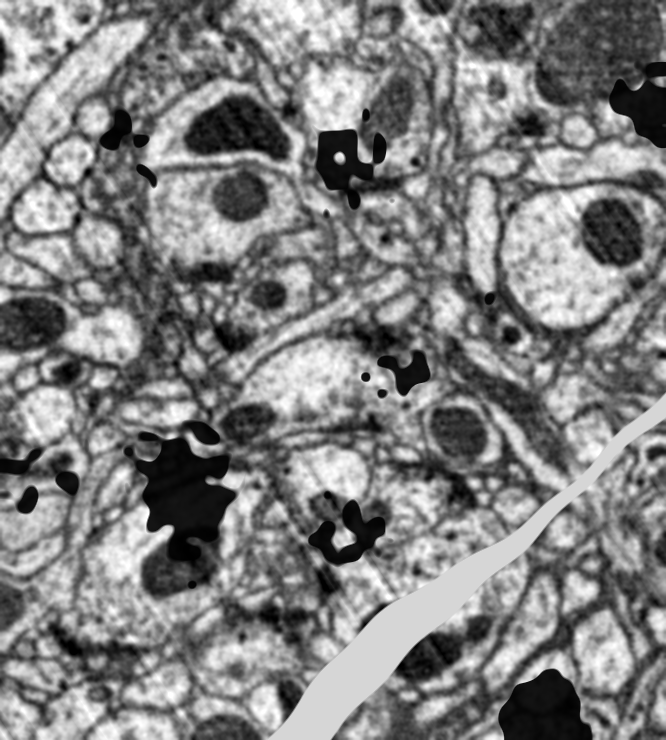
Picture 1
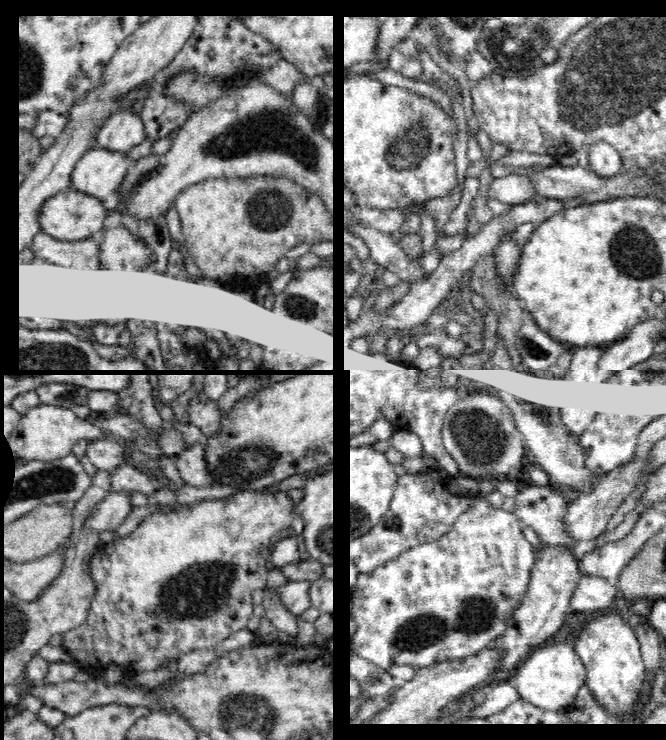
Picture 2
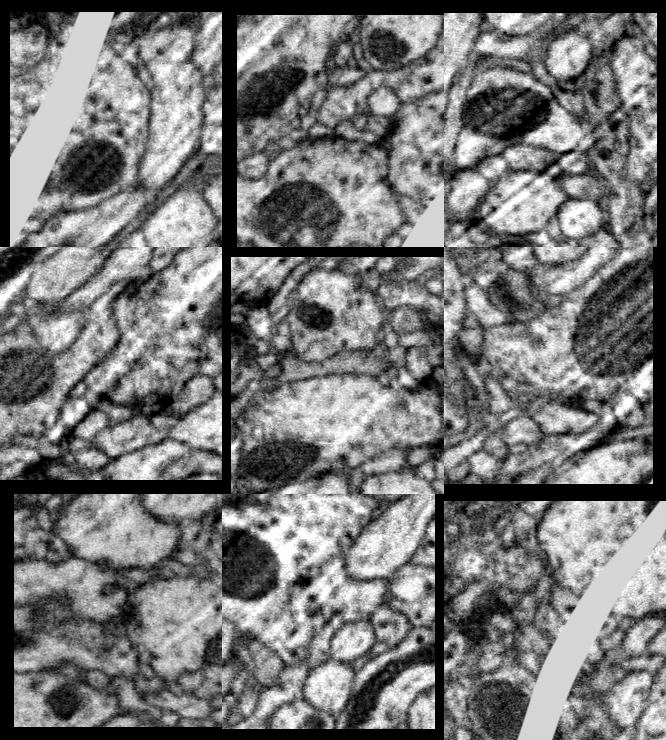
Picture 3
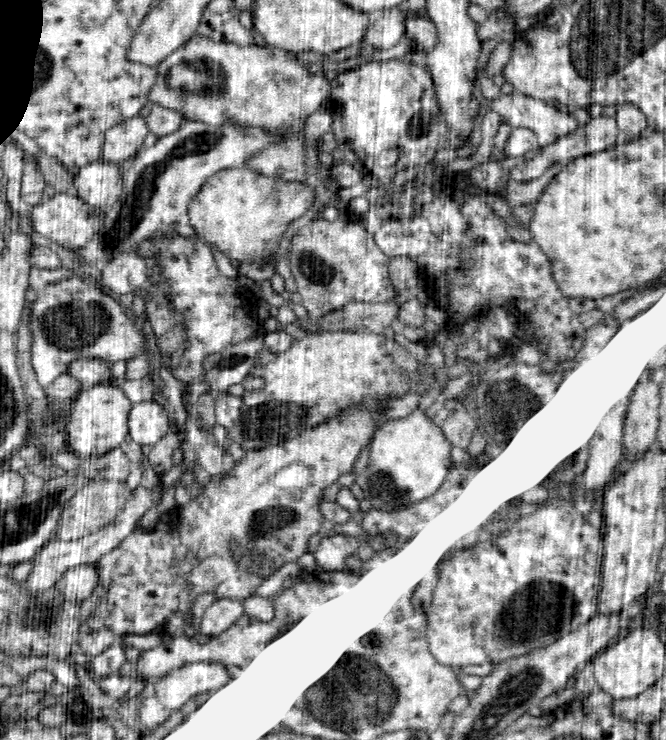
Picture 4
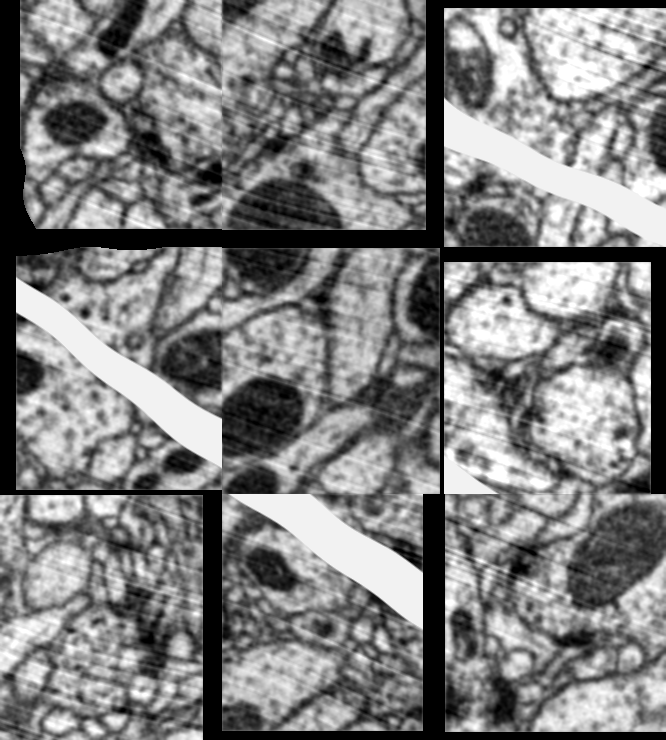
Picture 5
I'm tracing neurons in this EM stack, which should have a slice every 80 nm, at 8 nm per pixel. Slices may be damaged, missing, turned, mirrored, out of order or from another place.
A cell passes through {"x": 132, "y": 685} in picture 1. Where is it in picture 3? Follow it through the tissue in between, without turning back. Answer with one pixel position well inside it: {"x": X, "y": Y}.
{"x": 199, "y": 461}

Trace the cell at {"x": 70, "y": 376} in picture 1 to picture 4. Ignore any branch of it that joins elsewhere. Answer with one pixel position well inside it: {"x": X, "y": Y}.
{"x": 89, "y": 373}

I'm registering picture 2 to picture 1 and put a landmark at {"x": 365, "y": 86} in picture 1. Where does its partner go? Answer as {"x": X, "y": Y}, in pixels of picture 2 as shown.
{"x": 392, "y": 99}

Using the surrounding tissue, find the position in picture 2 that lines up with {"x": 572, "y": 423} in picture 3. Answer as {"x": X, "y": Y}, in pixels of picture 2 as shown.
{"x": 553, "y": 182}

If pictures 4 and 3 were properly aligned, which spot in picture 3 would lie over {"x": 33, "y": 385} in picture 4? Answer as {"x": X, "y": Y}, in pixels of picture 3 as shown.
{"x": 452, "y": 165}

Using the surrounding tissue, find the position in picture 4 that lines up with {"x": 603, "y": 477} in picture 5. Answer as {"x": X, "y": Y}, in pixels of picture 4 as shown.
{"x": 398, "y": 175}

